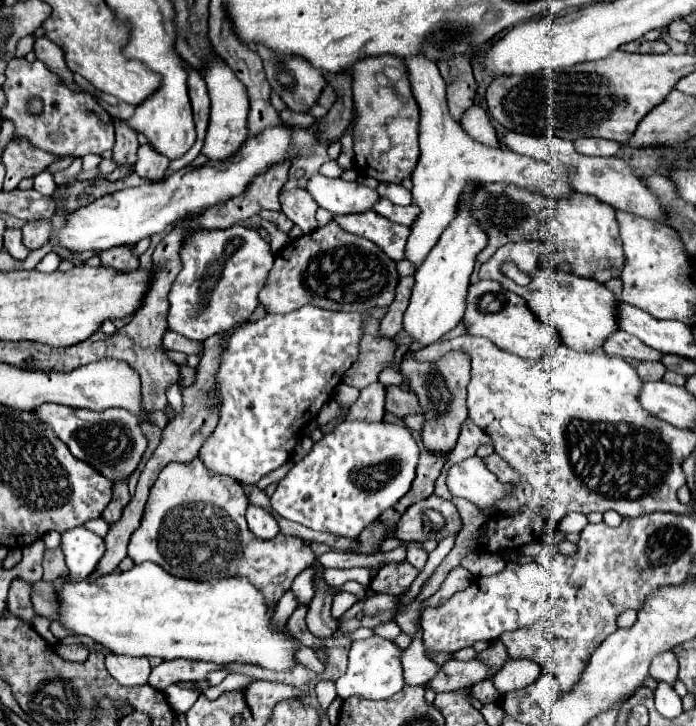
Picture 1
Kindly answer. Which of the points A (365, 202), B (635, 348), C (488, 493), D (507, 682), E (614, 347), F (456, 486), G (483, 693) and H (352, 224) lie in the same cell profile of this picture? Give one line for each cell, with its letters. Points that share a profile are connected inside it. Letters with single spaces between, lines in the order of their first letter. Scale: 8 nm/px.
A
B E
C F
D
G
H

